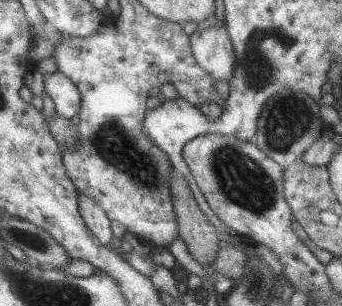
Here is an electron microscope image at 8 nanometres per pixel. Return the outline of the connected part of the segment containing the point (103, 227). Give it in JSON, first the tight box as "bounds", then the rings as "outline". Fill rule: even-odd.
{"bounds":[79,194,114,247],"outline":[[[79,194],[79,209],[86,226],[96,236],[102,246],[110,247],[114,243],[112,228],[110,227],[110,219],[105,210],[97,205],[86,194]]]}

